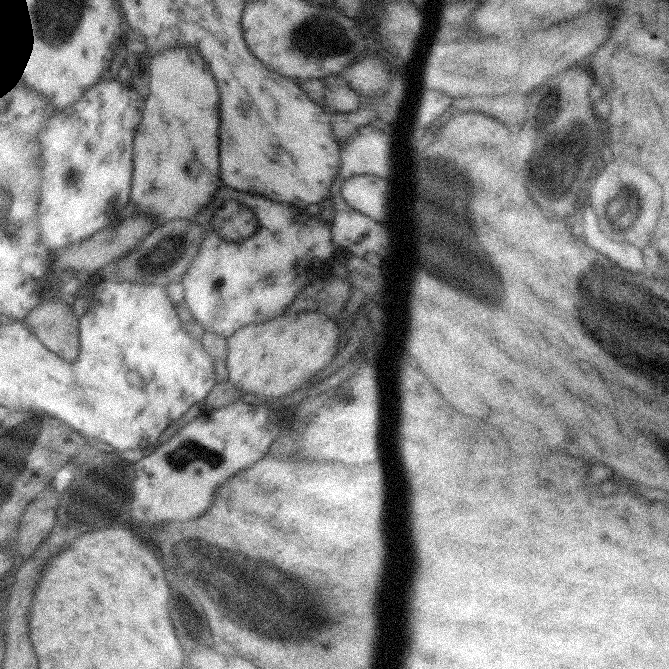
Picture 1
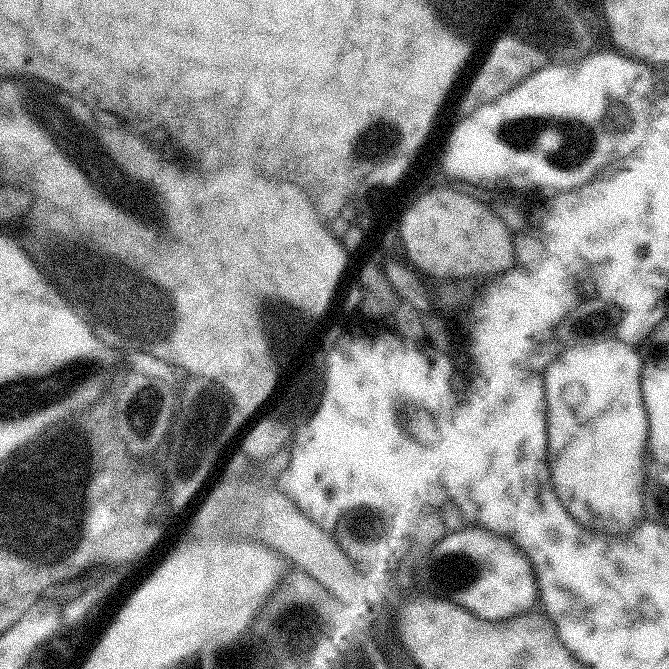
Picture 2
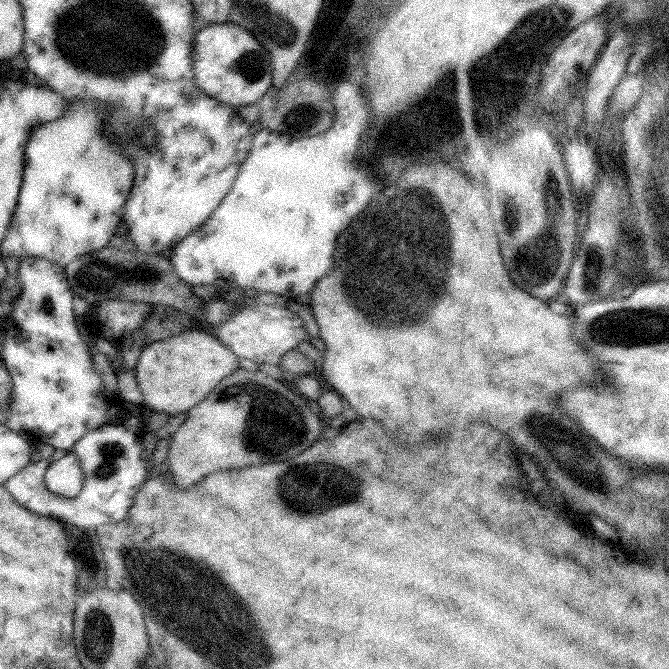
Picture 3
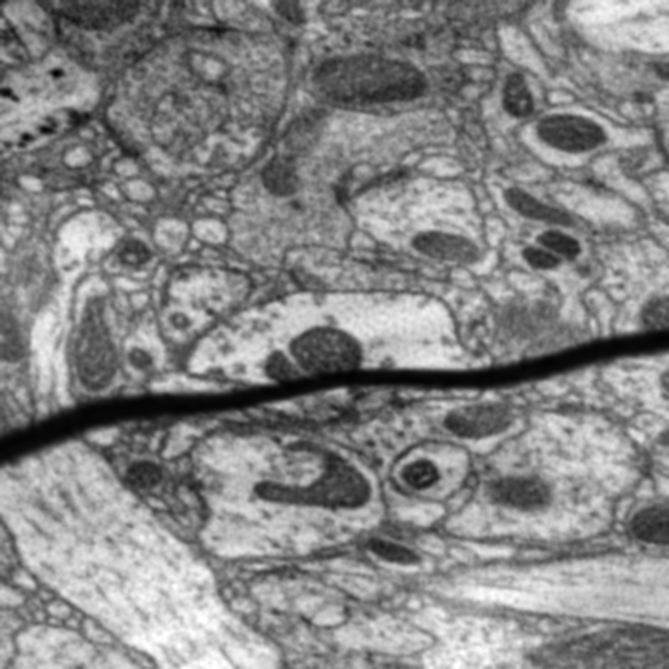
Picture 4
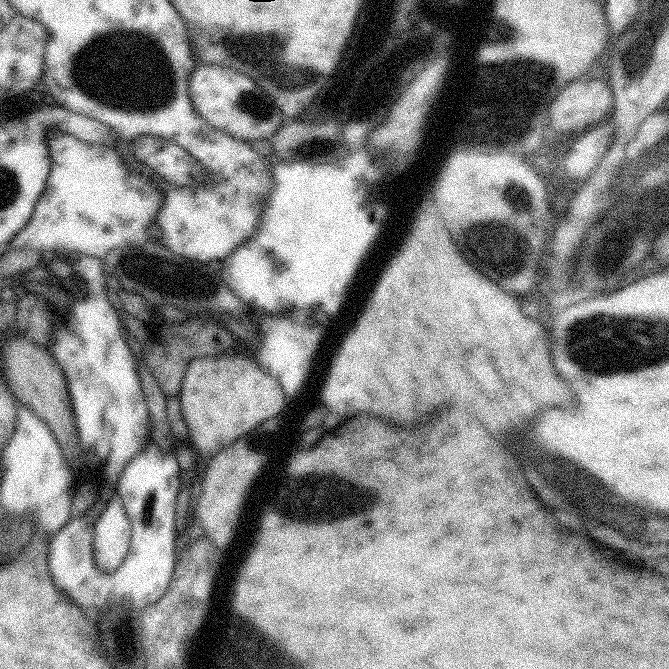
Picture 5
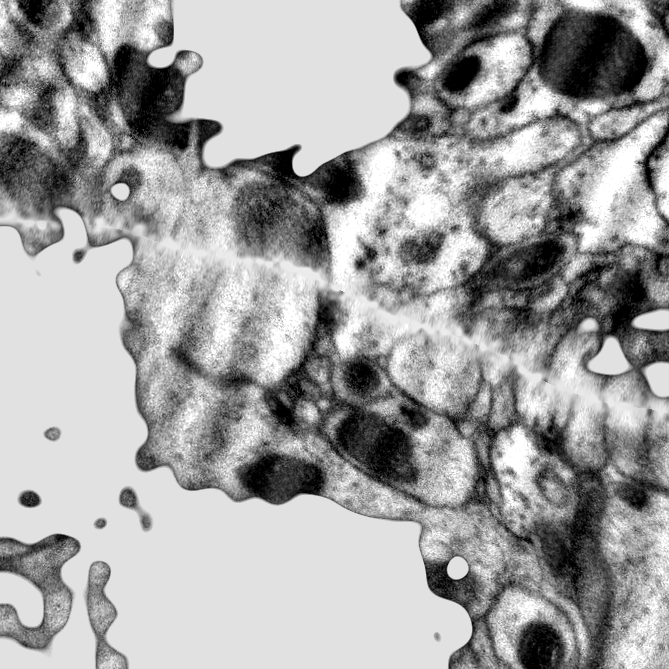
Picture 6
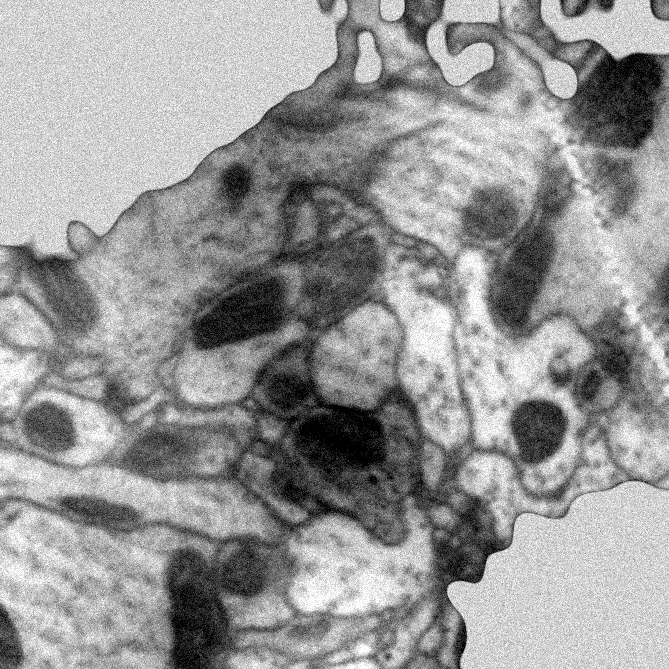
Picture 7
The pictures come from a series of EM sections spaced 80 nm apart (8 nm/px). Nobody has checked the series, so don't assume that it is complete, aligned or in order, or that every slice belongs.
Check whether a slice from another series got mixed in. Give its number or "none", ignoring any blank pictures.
4

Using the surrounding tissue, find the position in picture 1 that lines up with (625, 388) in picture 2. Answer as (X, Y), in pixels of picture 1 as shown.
(144, 176)

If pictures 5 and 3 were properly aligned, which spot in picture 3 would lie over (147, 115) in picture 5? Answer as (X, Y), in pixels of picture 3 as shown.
(126, 85)

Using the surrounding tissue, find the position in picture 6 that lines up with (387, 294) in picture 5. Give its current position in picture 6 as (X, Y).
(214, 278)

